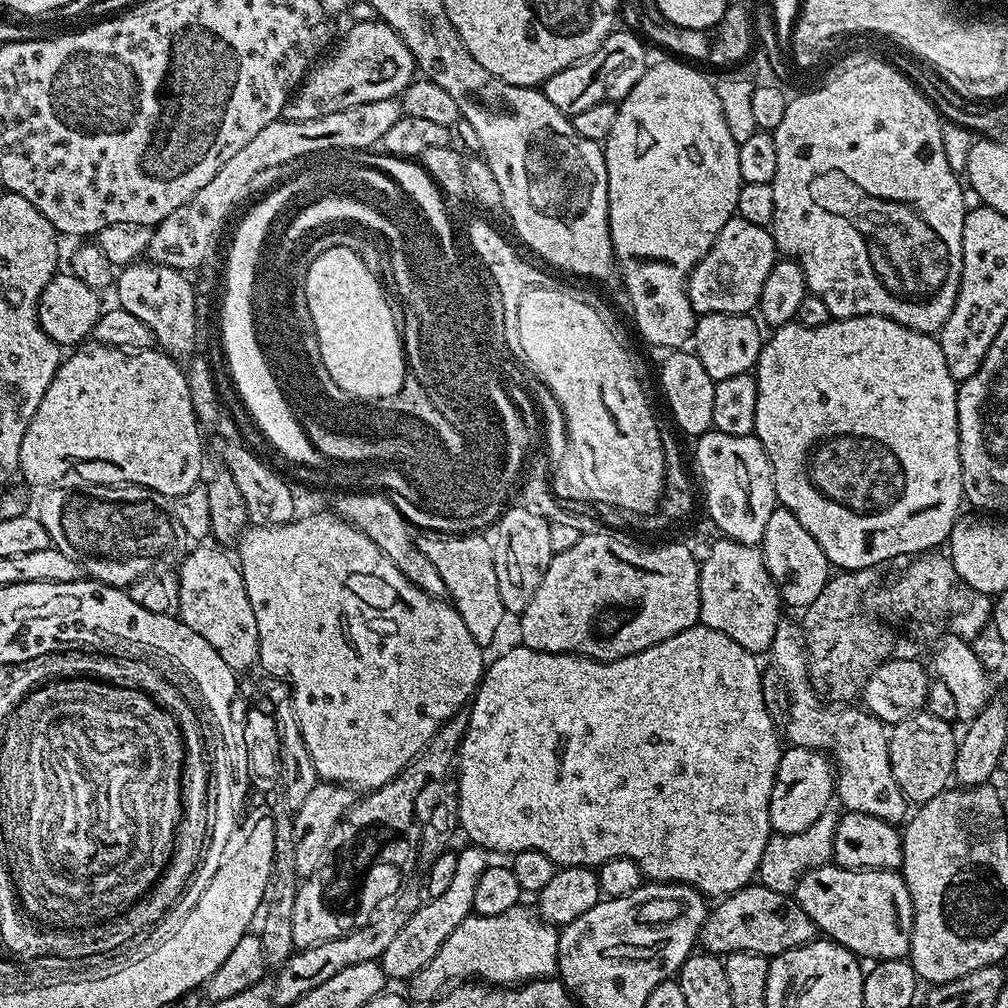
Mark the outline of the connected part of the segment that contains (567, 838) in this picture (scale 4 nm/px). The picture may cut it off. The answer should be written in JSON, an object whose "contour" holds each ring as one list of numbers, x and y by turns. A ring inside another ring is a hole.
{"contour":[[697,623,692,628,682,630,682,634,674,634,674,638,666,638,638,654,630,654,626,658,617,660,591,660,589,656,574,656,570,652,539,652,533,648,515,646,509,652,504,652,496,661,489,663,484,670,484,678,480,682,480,687,476,689,476,695,470,704,470,722,464,735,464,740,460,744,458,751,458,772,460,768,460,781,456,784,454,795,456,798,456,815,459,827,464,828,464,832,469,836,471,843,475,847,483,848,489,853,508,852,515,854,522,850,538,850,546,854,558,866,566,868,591,868,595,869,601,864,610,862,614,858,630,858,640,867,640,873,649,881,658,884,688,884,691,888,697,888,701,896,705,898,723,898,741,892,757,879,762,862,762,850,766,850,766,842,774,835,772,823,770,822,770,794,774,790,774,782,778,774,780,765,780,753,782,751,782,736,776,733,776,724,772,721,772,716,768,713,768,704,764,701,764,688,760,685,760,668,756,665,757,657,738,646,734,638,726,638,718,630,710,630,706,625]]}

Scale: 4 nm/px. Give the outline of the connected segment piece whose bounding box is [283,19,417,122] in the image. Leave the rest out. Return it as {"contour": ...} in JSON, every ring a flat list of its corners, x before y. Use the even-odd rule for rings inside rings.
{"contour":[[374,19,362,20,351,26,353,28,341,38,340,45,338,40,331,49,332,56,330,52,309,68,307,76,300,81,300,87,289,96,283,119,294,122,321,120,326,118,326,114,341,112,362,102,399,97,412,83,417,71,416,61,412,59,406,42,398,38,389,24]]}

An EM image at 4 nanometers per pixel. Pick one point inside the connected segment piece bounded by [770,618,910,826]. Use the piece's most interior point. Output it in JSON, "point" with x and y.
{"point":[857,743]}

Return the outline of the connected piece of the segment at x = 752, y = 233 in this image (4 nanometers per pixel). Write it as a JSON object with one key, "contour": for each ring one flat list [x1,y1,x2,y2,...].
{"contour":[[732,216,726,222,726,226,722,226,722,230,718,230,718,234,714,238,714,246,710,246,707,254,699,260,694,266,694,270,688,275,690,306,700,316,734,314,735,312,751,313,759,305,762,285,766,283,766,274,770,274,777,259,776,243,768,228,754,226,754,222,746,222,746,218,741,216]]}

